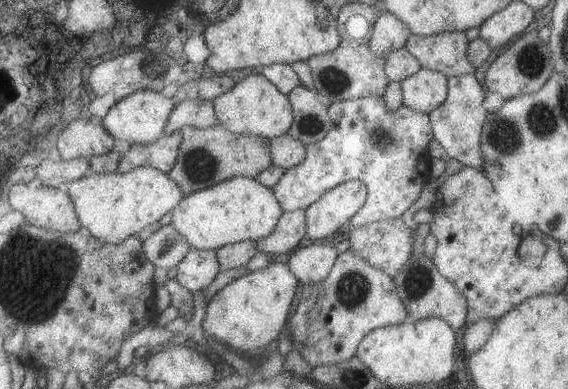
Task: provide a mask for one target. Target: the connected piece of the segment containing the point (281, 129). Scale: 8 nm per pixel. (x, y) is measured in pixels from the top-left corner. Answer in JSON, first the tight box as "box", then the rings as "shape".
{"box":[215,73,296,140],"shape":[[[254,73],[235,84],[231,92],[226,92],[215,100],[216,109],[229,130],[240,135],[264,136],[273,140],[292,132],[296,123],[296,109],[289,95],[285,95],[277,84],[262,73]]]}

